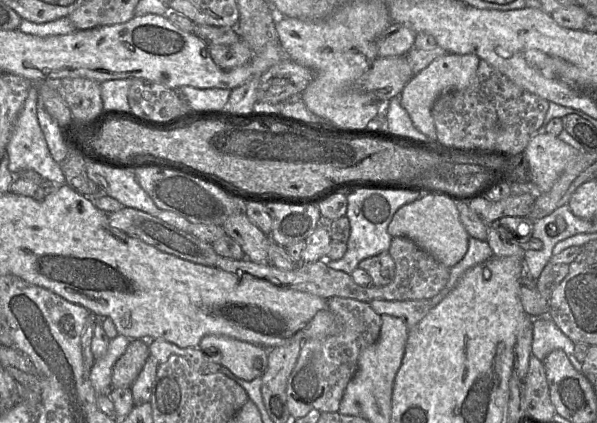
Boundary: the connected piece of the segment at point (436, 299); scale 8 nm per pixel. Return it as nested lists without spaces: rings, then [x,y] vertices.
[[[470,237],[468,241],[468,250],[465,256],[456,265],[450,268],[447,285],[437,295],[429,299],[431,305],[436,306],[439,304],[456,286],[457,282],[467,270],[486,262],[492,257],[494,257],[493,251],[486,241]]]

